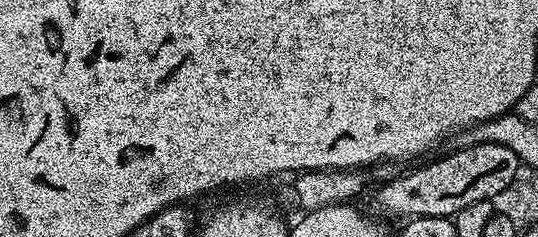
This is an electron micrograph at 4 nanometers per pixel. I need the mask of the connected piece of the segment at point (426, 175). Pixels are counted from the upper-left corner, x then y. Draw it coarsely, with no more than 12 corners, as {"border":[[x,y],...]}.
{"border":[[461,145],[378,184],[378,214],[452,217],[519,175],[511,147]]}

